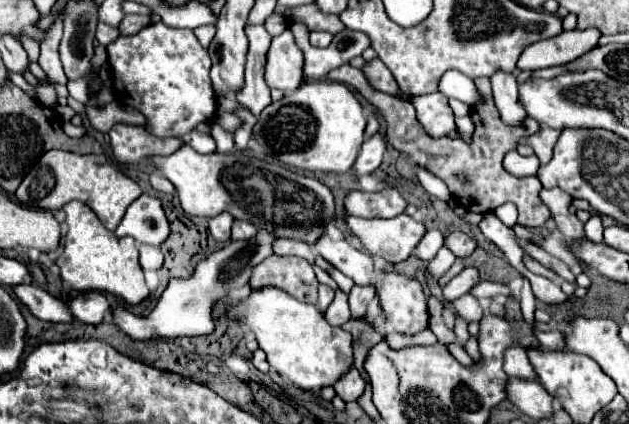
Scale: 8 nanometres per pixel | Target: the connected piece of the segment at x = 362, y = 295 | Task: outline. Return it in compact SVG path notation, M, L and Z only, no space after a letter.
M353 287L349 293L349 309L351 309L351 319L359 319L365 315L367 303L373 299L373 289L365 287Z

